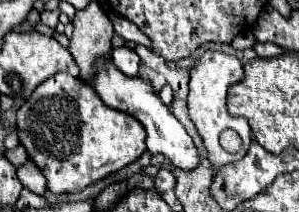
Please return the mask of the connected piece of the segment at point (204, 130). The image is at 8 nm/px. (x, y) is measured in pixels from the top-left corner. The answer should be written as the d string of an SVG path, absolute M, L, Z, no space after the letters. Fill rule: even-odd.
M205 52L195 62L195 66L191 68L189 118L195 124L199 136L203 140L203 144L205 144L207 160L209 160L213 172L217 172L219 168L223 168L225 164L229 164L233 160L241 160L241 156L245 156L245 152L249 150L249 144L251 144L251 138L253 138L247 120L245 118L233 118L227 112L227 90L229 90L229 86L233 86L233 84L237 84L241 80L243 80L243 64L235 56L229 56L229 54L223 54L223 52ZM227 128L233 128L243 140L243 146L241 146L241 150L237 154L229 154L219 146L219 134L223 130L227 130Z

